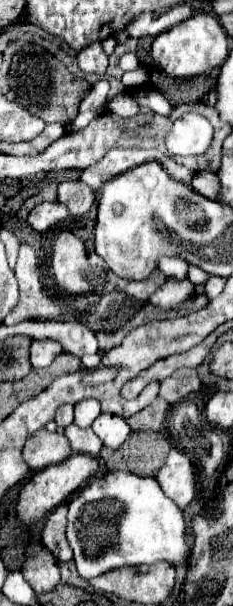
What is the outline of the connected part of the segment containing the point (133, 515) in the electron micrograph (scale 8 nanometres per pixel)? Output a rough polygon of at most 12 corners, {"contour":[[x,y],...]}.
{"contour":[[112,471],[70,499],[86,581],[192,567],[182,509],[154,477]]}

